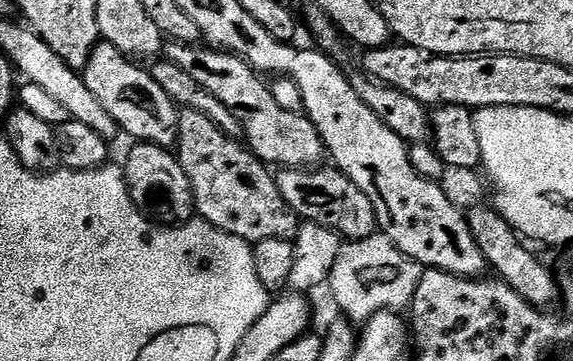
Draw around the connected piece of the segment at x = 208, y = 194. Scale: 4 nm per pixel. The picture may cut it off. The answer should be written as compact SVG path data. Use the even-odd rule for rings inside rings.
M183 110L179 114L177 155L193 186L196 213L207 223L252 246L265 238L294 241L300 218L281 198L272 169L257 159L246 143L226 136L205 114Z

